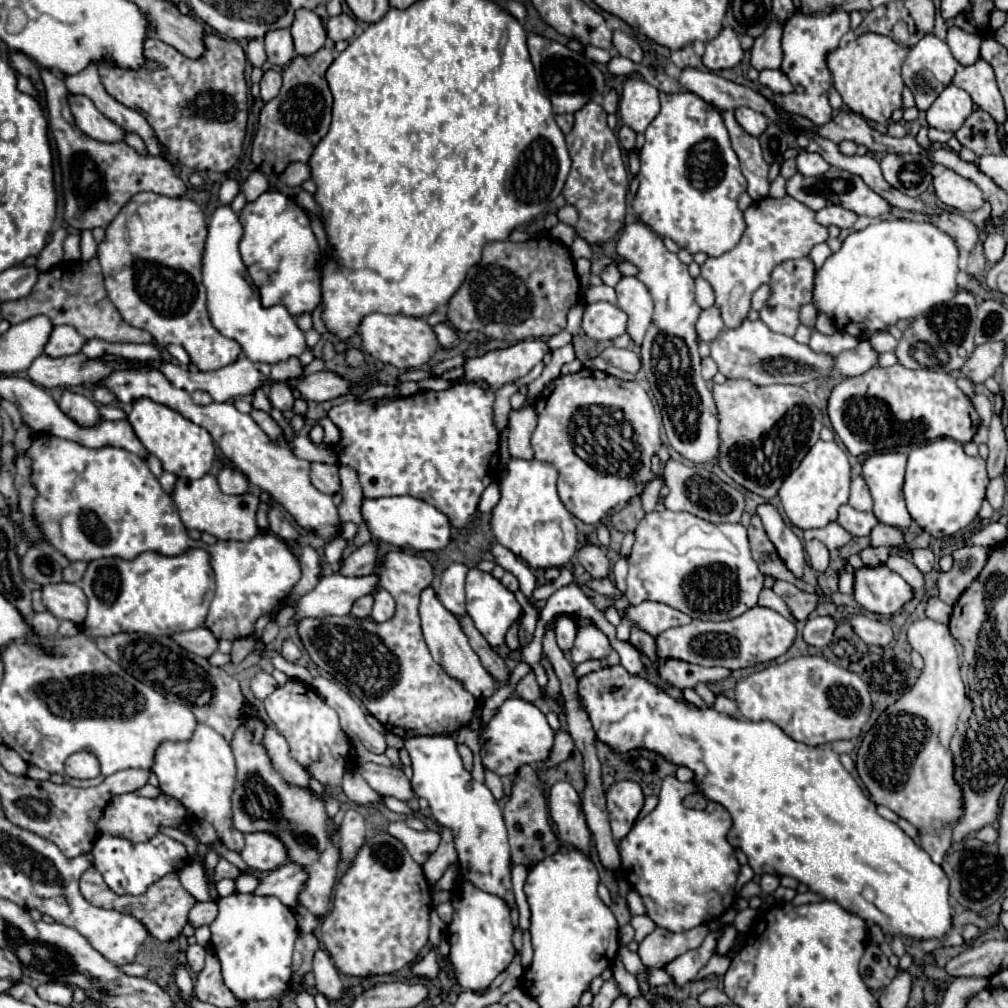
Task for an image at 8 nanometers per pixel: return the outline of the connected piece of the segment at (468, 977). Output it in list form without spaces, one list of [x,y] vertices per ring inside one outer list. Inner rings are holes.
[[[463,881],[453,893],[453,919],[447,927],[447,939],[451,945],[451,963],[455,969],[455,979],[463,989],[485,991],[489,983],[503,973],[513,955],[513,925],[509,919],[509,905],[487,891],[481,891],[471,881]]]

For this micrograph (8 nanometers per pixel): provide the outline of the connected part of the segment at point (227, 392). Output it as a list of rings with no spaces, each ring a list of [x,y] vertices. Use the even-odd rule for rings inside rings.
[[[241,355],[235,363],[231,363],[229,367],[223,367],[223,369],[219,369],[219,371],[207,371],[207,373],[203,373],[203,371],[185,371],[185,369],[181,369],[181,367],[177,367],[175,363],[153,363],[153,361],[149,361],[149,365],[155,365],[157,369],[161,369],[163,373],[165,373],[165,377],[175,385],[175,387],[181,387],[181,389],[185,389],[185,391],[195,391],[195,389],[203,389],[203,391],[207,391],[211,397],[213,397],[213,401],[229,401],[229,399],[239,399],[239,397],[249,397],[249,395],[253,395],[259,387],[263,387],[263,385],[273,385],[275,381],[271,379],[271,377],[267,377],[267,375],[263,375],[261,371],[257,371],[255,369],[255,365],[253,365],[253,361],[249,361],[245,355]]]

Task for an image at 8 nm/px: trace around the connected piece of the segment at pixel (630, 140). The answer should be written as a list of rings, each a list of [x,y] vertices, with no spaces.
[[[623,125],[623,127],[619,129],[619,141],[621,141],[621,145],[623,145],[627,151],[633,151],[633,147],[635,147],[635,131],[633,131],[631,127]]]

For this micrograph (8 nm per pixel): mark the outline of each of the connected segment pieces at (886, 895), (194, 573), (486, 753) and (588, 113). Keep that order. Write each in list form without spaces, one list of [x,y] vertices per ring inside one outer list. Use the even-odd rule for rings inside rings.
[[[607,665],[607,667],[601,667],[599,671],[591,671],[589,675],[577,679],[577,695],[581,699],[581,705],[583,709],[587,711],[589,715],[589,721],[593,725],[593,731],[595,731],[595,737],[597,741],[603,741],[605,745],[609,745],[615,753],[619,755],[627,755],[629,751],[633,749],[649,749],[657,755],[661,755],[665,761],[673,763],[673,765],[679,765],[679,767],[687,767],[693,771],[693,785],[699,787],[699,793],[693,793],[689,795],[689,807],[693,809],[705,809],[707,803],[715,801],[715,803],[721,803],[729,813],[731,813],[731,819],[733,819],[733,827],[727,835],[727,841],[733,845],[733,847],[739,847],[747,859],[749,859],[749,865],[751,869],[757,873],[757,875],[765,875],[765,873],[771,873],[771,875],[789,875],[801,883],[805,883],[811,891],[823,895],[825,899],[829,901],[835,901],[839,903],[841,907],[845,907],[847,911],[853,911],[855,915],[861,915],[861,919],[865,921],[871,921],[895,935],[901,935],[901,937],[913,937],[913,939],[933,939],[933,937],[943,937],[945,933],[951,931],[951,907],[949,907],[949,879],[947,875],[943,873],[943,869],[939,865],[935,865],[931,861],[931,857],[913,843],[911,837],[907,837],[895,823],[883,819],[881,815],[877,815],[875,811],[875,803],[863,793],[863,789],[857,785],[857,781],[843,769],[843,765],[839,763],[839,755],[831,749],[831,745],[817,745],[817,747],[809,747],[805,743],[799,743],[799,741],[793,741],[789,739],[775,723],[771,721],[745,721],[745,719],[737,719],[737,717],[729,717],[729,715],[723,715],[723,713],[717,713],[713,707],[693,707],[693,705],[687,705],[685,701],[677,701],[673,699],[667,691],[663,691],[659,685],[639,677],[639,675],[631,675],[623,665]],[[865,889],[871,889],[875,893],[875,897],[871,901],[867,901],[867,897],[863,897],[863,891]]]
[[[191,549],[187,555],[165,557],[153,551],[141,553],[133,561],[95,559],[89,563],[81,589],[87,595],[87,617],[81,625],[89,637],[109,637],[117,633],[175,635],[205,625],[209,599],[213,595],[213,579],[209,553]]]
[[[509,697],[503,701],[503,705],[497,709],[497,713],[491,717],[489,725],[485,725],[485,727],[481,721],[481,713],[483,713],[483,705],[479,705],[473,711],[473,717],[465,727],[481,733],[481,741],[483,741],[481,761],[483,761],[485,769],[497,773],[499,777],[513,775],[523,765],[541,763],[545,759],[545,755],[549,755],[549,747],[553,745],[555,733],[547,725],[545,715],[533,703],[527,703],[521,697]]]
[[[587,103],[575,113],[575,127],[567,135],[567,147],[571,155],[571,173],[563,187],[563,197],[579,211],[575,225],[577,235],[589,243],[603,243],[611,239],[621,227],[625,217],[627,197],[627,171],[621,159],[621,149],[615,133],[607,127],[607,113],[597,103]]]

